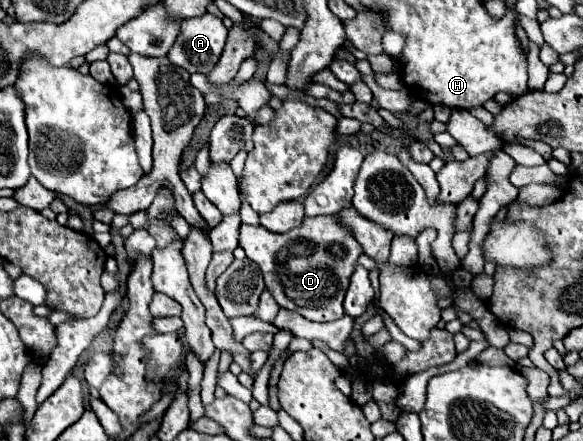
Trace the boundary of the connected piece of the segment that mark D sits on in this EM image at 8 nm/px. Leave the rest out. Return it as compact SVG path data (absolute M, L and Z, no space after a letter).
M336 216L306 218L302 226L286 234L274 234L262 226L242 224L240 246L254 260L266 280L266 288L274 300L312 322L332 322L344 316L342 300L350 282L354 264L362 254L362 246L342 228Z

